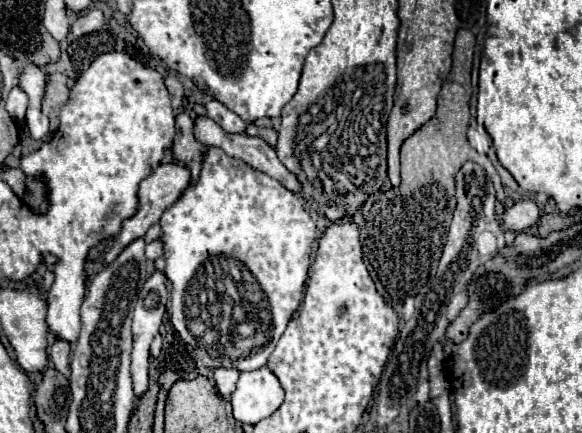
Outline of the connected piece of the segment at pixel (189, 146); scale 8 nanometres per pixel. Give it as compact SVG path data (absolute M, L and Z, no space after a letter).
M178 114L176 116L176 138L172 144L174 160L188 166L192 170L192 182L198 180L200 176L200 164L204 160L204 152L208 146L198 142L194 138L194 122L190 120L188 114Z

